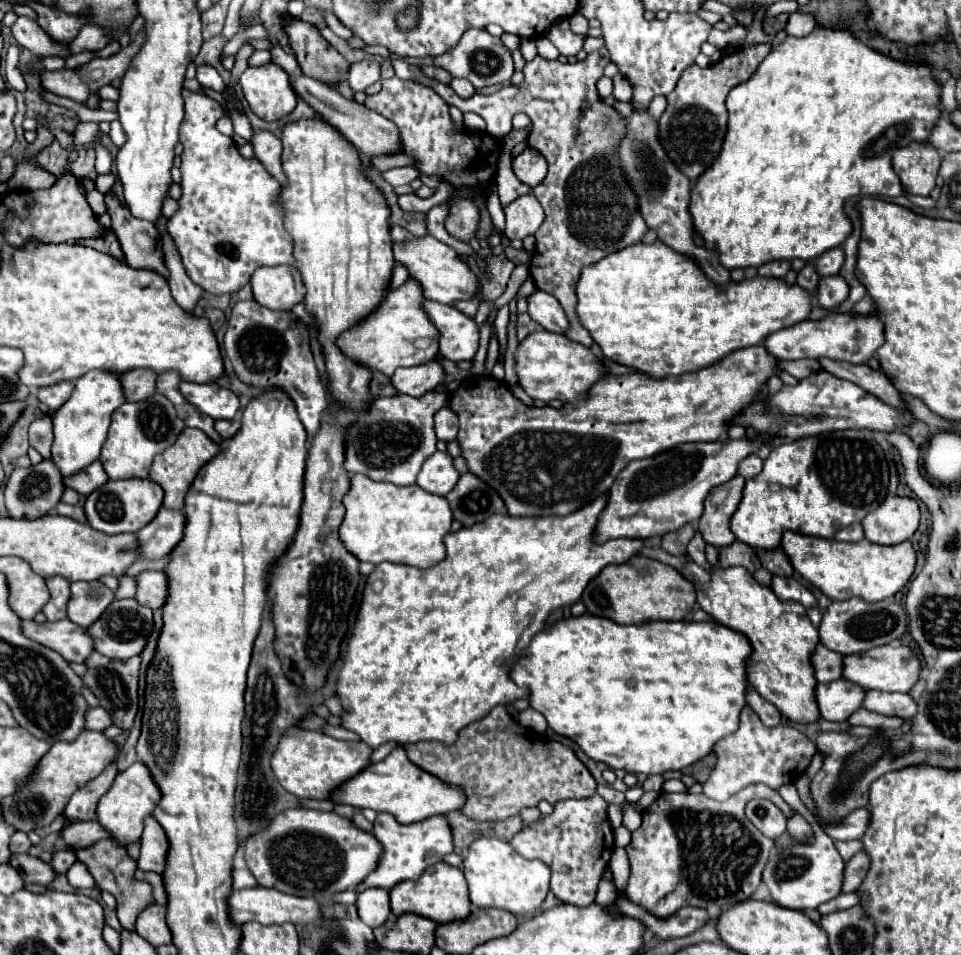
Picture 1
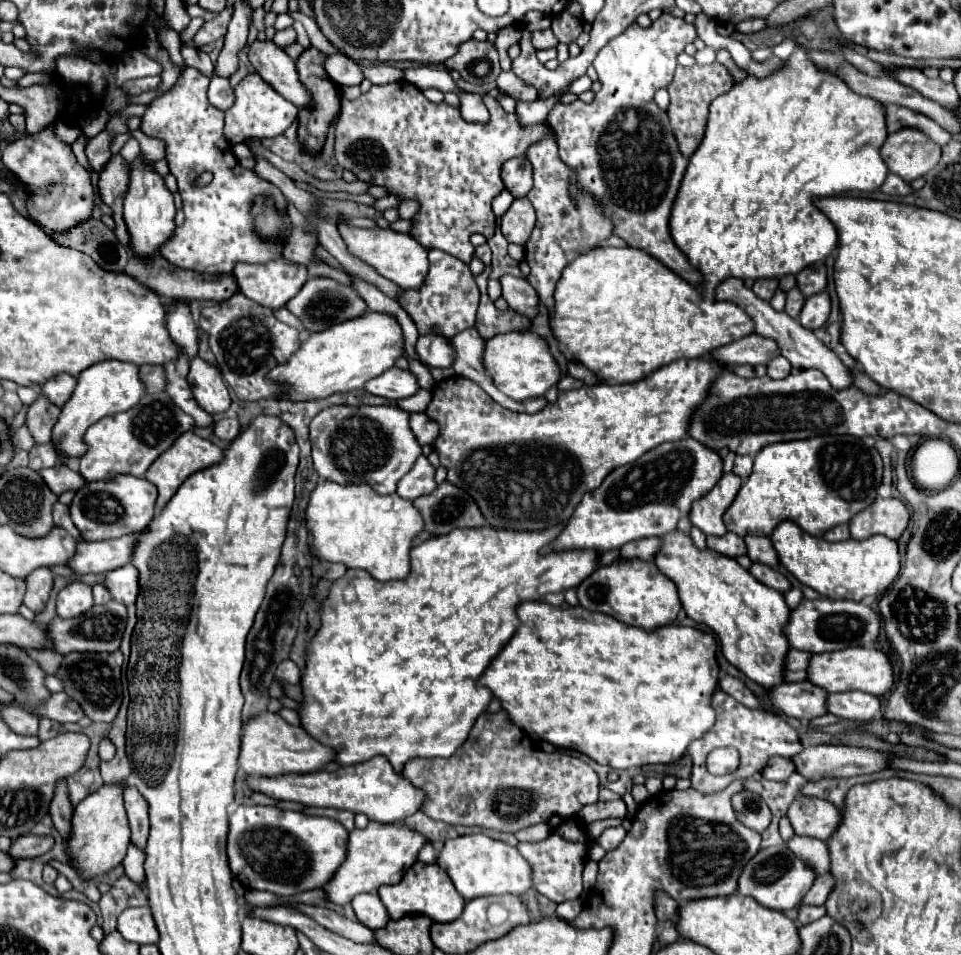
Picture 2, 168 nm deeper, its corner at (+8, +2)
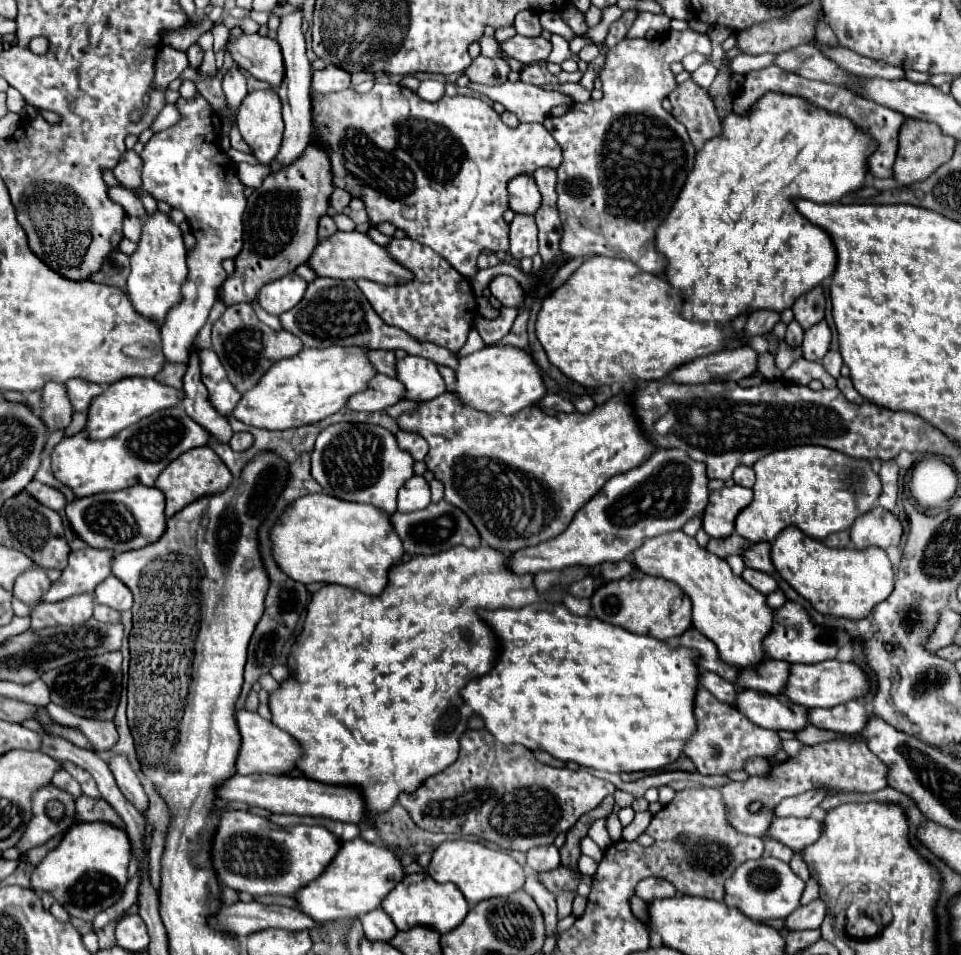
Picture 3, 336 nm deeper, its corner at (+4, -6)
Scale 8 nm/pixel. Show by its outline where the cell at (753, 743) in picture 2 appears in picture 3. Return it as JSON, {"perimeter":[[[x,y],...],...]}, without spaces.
{"perimeter":[[[698,687],[694,695],[694,717],[696,733],[686,741],[684,753],[694,761],[702,775],[724,775],[730,769],[742,769],[748,757],[772,757],[780,751],[780,737],[776,731],[756,727],[740,715],[734,705],[714,699],[704,687]]]}

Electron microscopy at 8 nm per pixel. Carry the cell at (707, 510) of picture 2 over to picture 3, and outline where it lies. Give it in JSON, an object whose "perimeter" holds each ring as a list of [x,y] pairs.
{"perimeter":[[[740,485],[712,491],[710,503],[702,515],[704,531],[716,539],[732,535],[736,515],[750,503],[752,503],[752,489],[744,489]]]}

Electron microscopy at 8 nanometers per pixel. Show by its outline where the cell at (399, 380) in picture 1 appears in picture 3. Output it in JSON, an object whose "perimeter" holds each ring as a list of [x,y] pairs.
{"perimeter":[[[374,375],[374,379],[370,379],[366,391],[360,391],[356,395],[352,395],[346,403],[348,409],[352,411],[384,411],[386,407],[398,403],[404,395],[404,387],[398,379],[394,377],[386,377],[386,375]]]}

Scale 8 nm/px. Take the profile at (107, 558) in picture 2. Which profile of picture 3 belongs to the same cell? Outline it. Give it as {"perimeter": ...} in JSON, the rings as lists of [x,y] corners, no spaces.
{"perimeter":[[[80,549],[70,553],[70,563],[62,571],[60,579],[42,595],[42,603],[56,603],[80,593],[92,593],[112,573],[112,551],[104,549]]]}

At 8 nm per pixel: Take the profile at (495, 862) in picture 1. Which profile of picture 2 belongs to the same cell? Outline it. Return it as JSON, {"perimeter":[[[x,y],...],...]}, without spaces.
{"perimeter":[[[462,835],[456,839],[448,839],[444,849],[438,855],[436,861],[454,881],[458,893],[470,901],[476,897],[486,895],[518,895],[522,897],[528,889],[532,889],[530,883],[530,863],[522,859],[522,855],[516,851],[516,847],[506,845],[504,841],[492,839],[488,835]]]}

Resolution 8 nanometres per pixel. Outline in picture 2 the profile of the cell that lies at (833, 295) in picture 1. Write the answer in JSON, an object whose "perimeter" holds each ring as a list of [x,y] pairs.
{"perimeter":[[[822,291],[822,293],[806,299],[798,321],[808,329],[818,329],[820,325],[826,323],[828,315],[830,315],[830,295],[826,291]]]}

